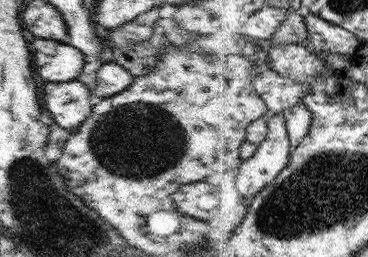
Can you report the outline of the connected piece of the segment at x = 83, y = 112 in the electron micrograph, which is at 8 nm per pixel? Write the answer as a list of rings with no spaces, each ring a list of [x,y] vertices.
[[[45,82],[45,105],[51,117],[67,131],[79,127],[92,112],[91,94],[83,82]]]

